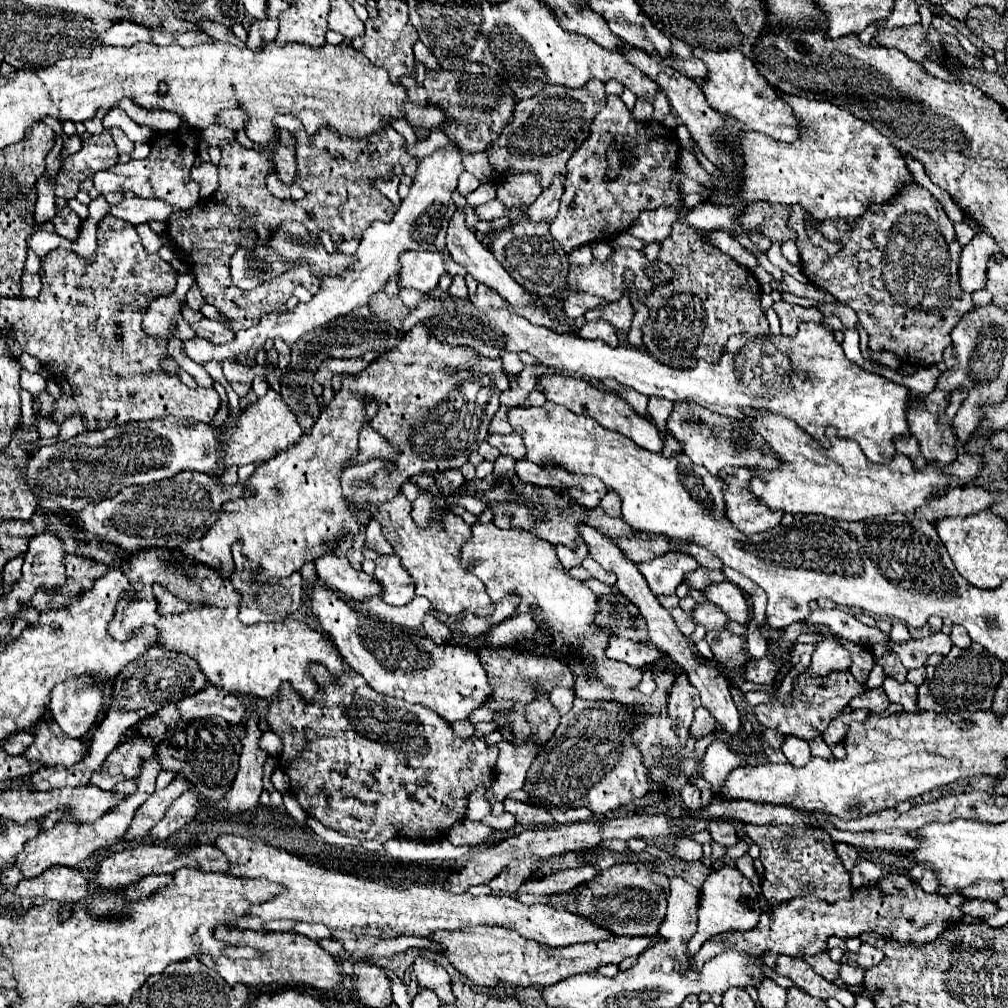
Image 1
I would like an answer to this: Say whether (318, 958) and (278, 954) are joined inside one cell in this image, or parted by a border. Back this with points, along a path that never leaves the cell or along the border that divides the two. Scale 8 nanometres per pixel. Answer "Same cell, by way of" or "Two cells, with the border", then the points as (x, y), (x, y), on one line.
Same cell, by way of (299, 949)

